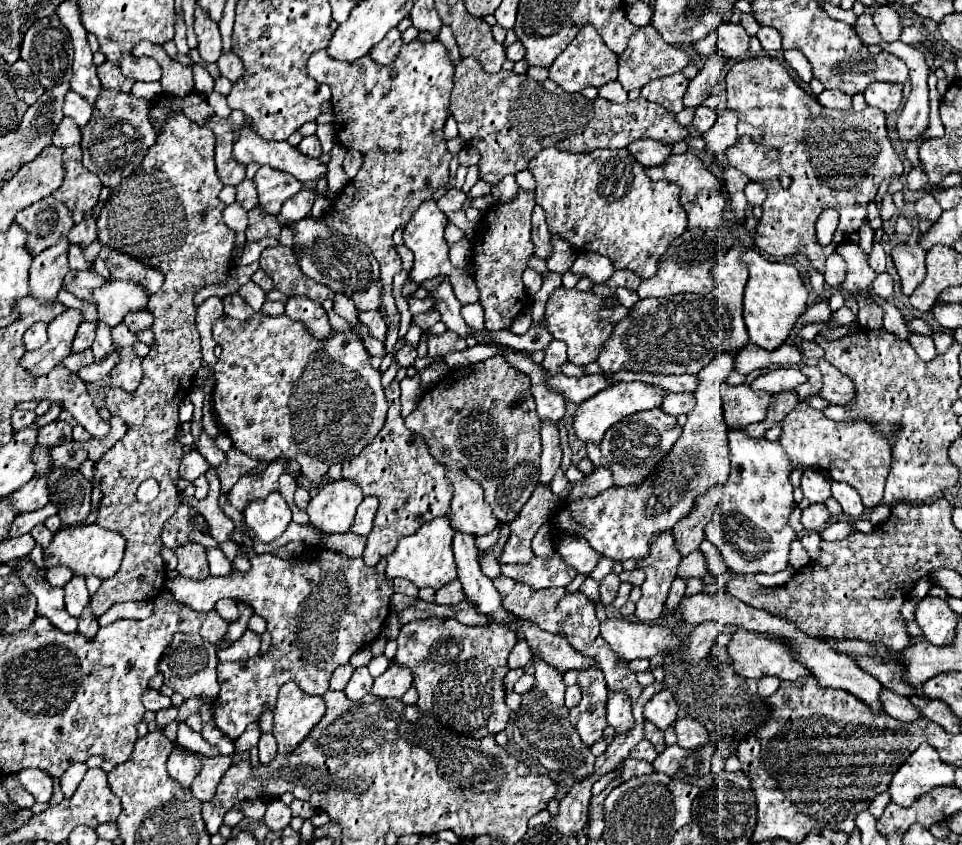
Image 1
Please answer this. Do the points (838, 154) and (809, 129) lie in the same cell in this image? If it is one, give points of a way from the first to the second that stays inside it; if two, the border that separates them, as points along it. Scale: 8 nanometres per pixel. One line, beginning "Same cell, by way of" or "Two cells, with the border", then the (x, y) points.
Same cell, by way of (823, 146)

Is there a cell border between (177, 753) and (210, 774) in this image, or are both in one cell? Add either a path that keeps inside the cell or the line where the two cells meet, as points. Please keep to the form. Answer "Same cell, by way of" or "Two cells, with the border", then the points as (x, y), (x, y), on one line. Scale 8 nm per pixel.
Two cells, with the border (190, 788), (192, 782), (196, 779), (196, 776), (200, 773), (200, 770), (202, 769), (202, 761), (199, 755)

